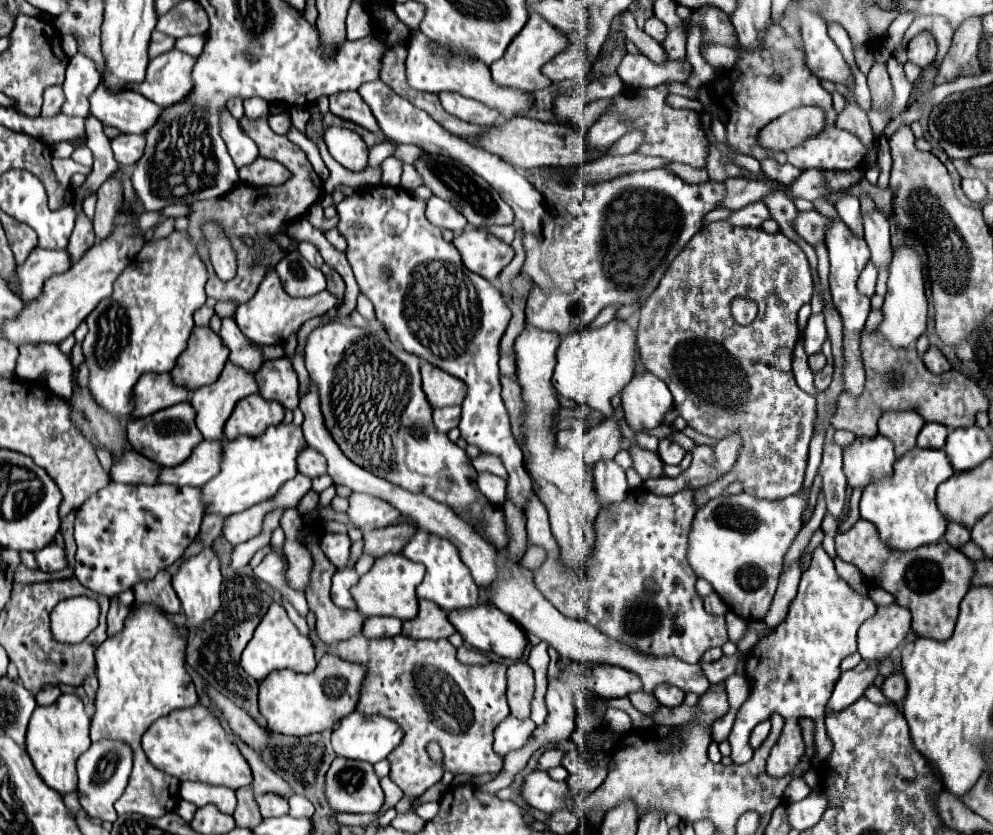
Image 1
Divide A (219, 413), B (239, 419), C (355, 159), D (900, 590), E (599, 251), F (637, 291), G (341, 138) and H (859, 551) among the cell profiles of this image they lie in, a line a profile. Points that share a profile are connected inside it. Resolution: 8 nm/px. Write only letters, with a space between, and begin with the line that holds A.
A
B
C G
D H
E F

